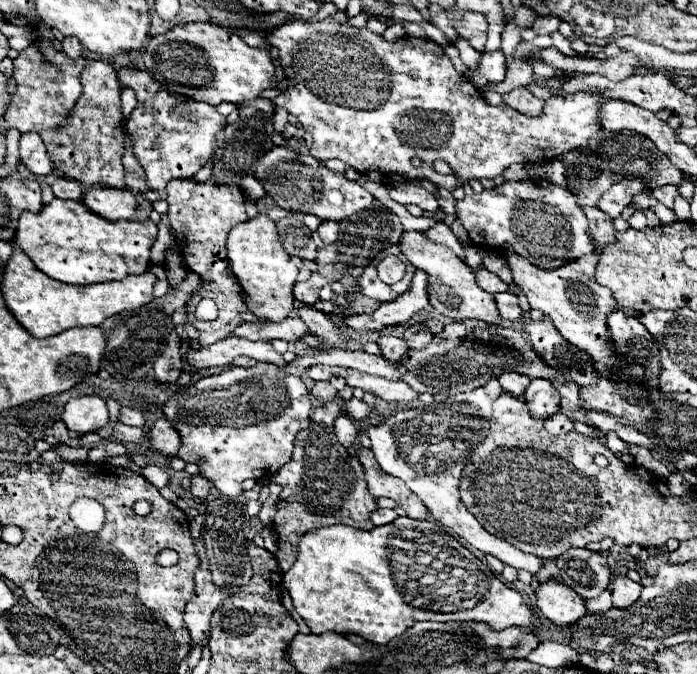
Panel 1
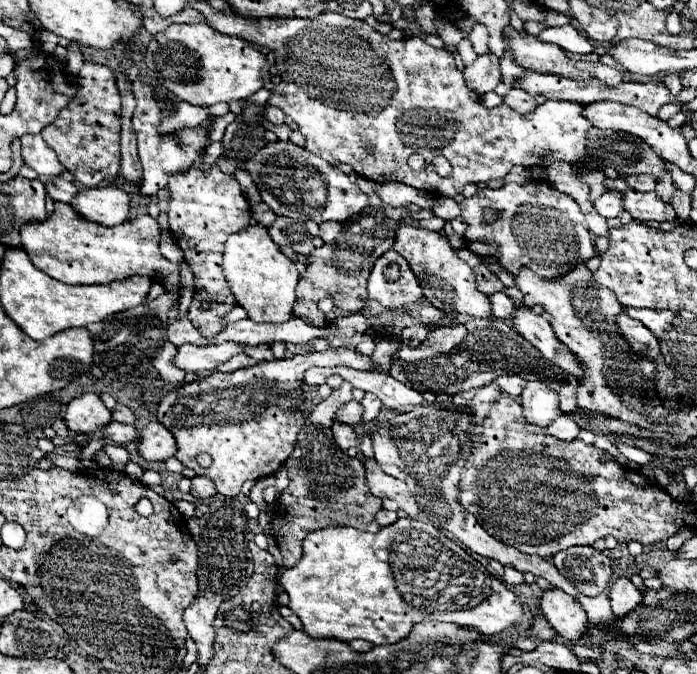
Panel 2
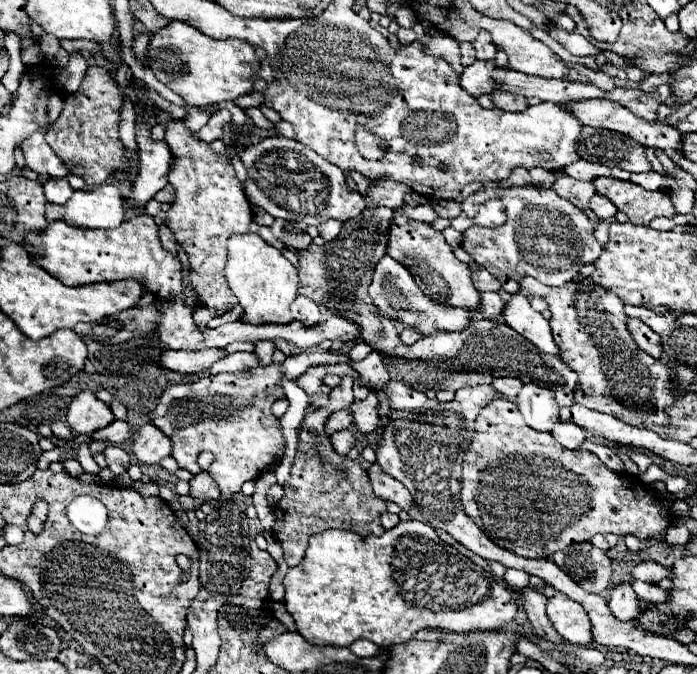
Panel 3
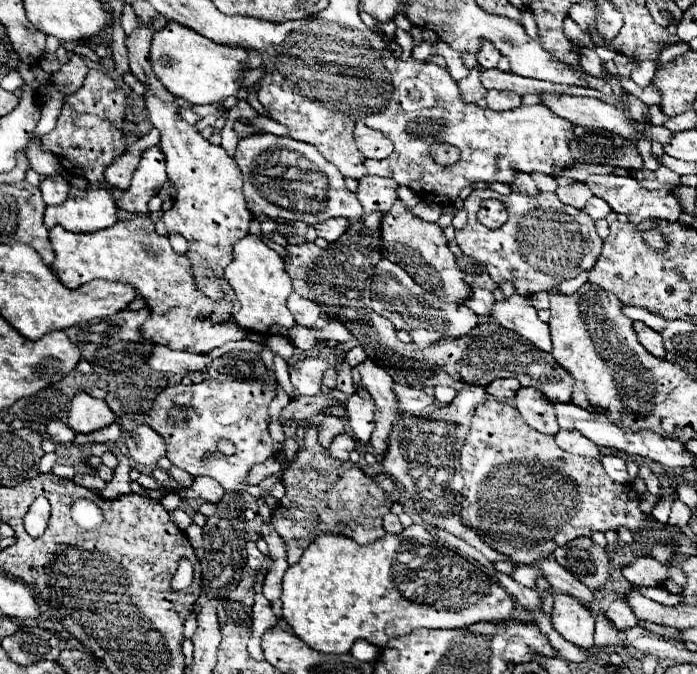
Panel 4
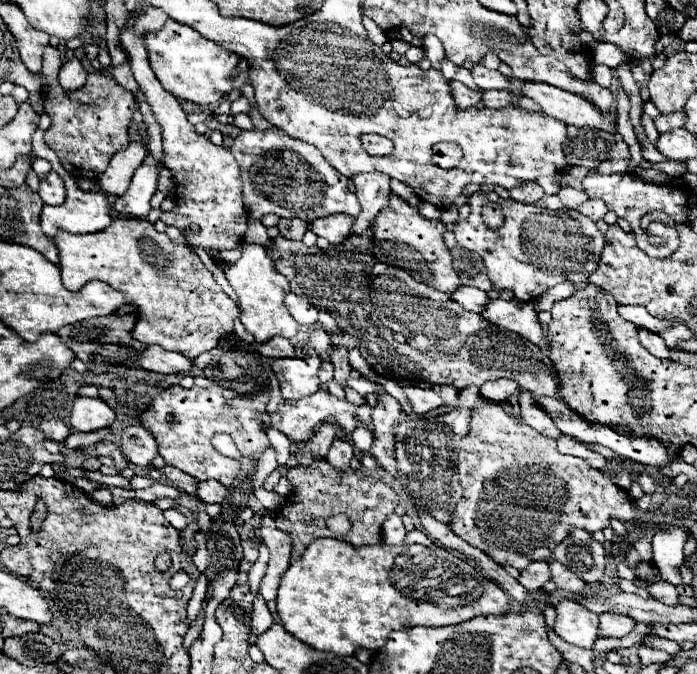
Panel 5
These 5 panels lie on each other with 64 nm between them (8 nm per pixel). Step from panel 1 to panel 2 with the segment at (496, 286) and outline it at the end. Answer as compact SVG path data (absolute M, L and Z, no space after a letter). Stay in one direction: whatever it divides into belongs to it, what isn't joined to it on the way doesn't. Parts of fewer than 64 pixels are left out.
M478 264L474 268L474 276L476 276L476 286L480 292L484 294L492 294L492 292L504 292L504 284L498 280L496 274L492 274L484 264Z

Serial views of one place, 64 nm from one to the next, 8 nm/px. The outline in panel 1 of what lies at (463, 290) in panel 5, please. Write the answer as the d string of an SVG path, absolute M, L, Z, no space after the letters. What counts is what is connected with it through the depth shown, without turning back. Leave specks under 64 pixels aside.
M502 292L502 294L496 294L494 296L496 304L498 304L498 310L500 310L500 316L504 320L510 320L510 322L516 322L516 320L522 320L522 308L518 304L518 296L512 294L512 292Z

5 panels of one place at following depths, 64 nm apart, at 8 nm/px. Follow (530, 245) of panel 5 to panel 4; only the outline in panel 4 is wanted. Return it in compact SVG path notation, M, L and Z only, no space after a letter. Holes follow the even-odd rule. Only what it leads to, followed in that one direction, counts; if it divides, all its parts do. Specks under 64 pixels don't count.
M490 188L488 190L474 190L464 200L464 210L468 212L468 224L466 224L466 228L456 230L456 244L460 246L460 250L464 254L472 256L474 260L478 260L496 284L508 280L516 286L516 292L522 296L530 296L530 294L536 294L536 292L542 292L548 288L556 288L556 286L560 286L560 282L576 278L578 272L594 268L594 264L600 256L602 240L596 234L594 220L588 214L584 214L582 210L560 202L560 198L554 192L538 192L534 196L522 194L522 192L510 192L508 196L502 196L502 194L492 192ZM486 198L502 200L508 210L508 222L498 230L490 230L490 228L476 222L478 208Z

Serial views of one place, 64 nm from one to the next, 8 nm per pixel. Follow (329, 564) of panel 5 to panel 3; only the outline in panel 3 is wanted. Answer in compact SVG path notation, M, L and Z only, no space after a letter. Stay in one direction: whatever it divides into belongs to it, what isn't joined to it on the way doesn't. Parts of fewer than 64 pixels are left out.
M418 520L400 522L398 526L394 526L390 530L384 530L384 534L380 534L380 536L360 536L358 532L332 530L332 528L314 534L308 540L308 548L306 548L304 560L298 566L290 568L288 574L284 576L284 588L286 588L284 604L286 604L286 610L294 616L298 632L308 642L322 644L322 646L326 646L326 644L330 644L330 646L350 646L354 640L364 638L364 640L370 640L370 642L378 644L380 648L390 648L394 644L408 642L422 628L444 628L444 630L450 630L450 632L494 632L494 630L502 630L508 622L512 622L516 618L516 612L518 612L518 604L512 598L512 592L506 586L502 586L496 578L492 578L490 570L486 570L484 566L476 564L472 558L468 558L466 554L462 554L454 546L446 544L436 534L436 530L432 526L428 526L424 522L418 522Z

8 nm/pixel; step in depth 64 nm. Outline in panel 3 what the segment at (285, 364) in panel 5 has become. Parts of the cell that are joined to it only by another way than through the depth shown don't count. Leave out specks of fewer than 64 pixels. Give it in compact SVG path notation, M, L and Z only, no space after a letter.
M314 366L314 368L308 368L308 370L298 378L296 384L298 384L306 394L320 392L322 378L324 378L326 374L338 374L338 366Z

